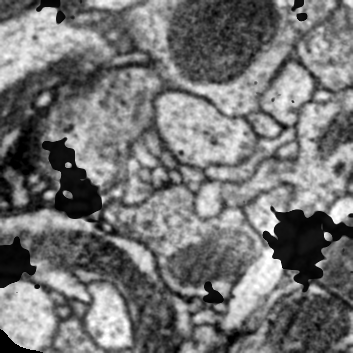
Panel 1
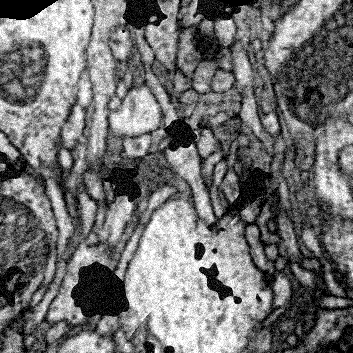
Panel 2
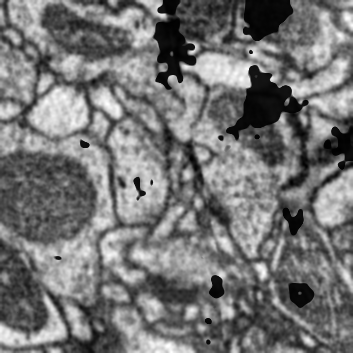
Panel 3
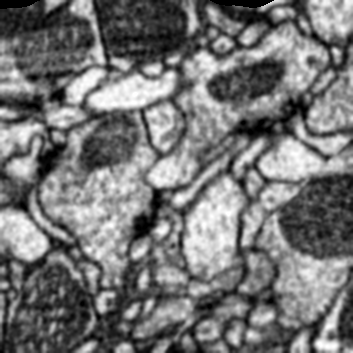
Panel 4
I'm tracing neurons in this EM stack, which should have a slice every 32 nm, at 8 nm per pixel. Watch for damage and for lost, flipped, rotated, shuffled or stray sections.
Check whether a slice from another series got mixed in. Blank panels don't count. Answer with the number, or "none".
2

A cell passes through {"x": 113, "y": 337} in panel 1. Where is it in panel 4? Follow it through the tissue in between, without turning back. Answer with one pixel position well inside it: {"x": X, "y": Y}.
{"x": 16, "y": 237}

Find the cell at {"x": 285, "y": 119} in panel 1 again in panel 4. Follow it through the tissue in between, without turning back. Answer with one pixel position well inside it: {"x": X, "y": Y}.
{"x": 290, "y": 161}

